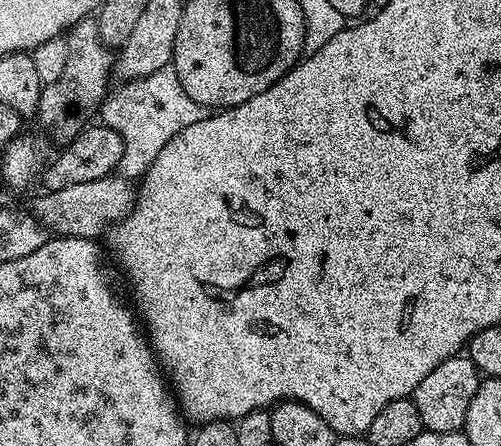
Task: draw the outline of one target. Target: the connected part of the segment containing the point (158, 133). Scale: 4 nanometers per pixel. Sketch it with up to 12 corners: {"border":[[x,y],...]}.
{"border":[[171,65],[115,87],[98,118],[136,180],[205,118]]}

